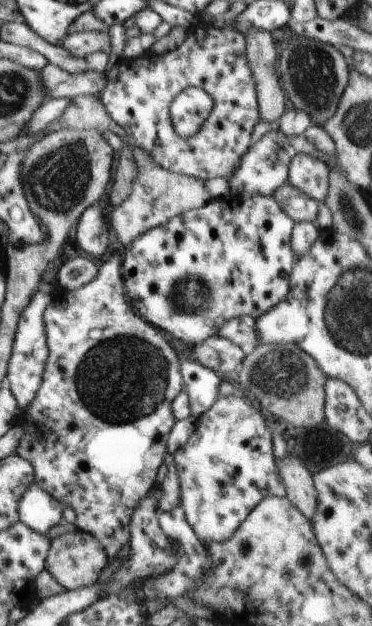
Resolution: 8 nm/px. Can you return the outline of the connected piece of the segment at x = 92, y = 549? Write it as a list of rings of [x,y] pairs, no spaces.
[[[77,528],[71,533],[56,537],[50,542],[46,568],[66,590],[80,589],[99,582],[102,570],[108,564],[103,545],[91,533]]]

